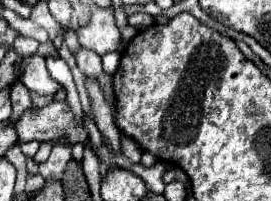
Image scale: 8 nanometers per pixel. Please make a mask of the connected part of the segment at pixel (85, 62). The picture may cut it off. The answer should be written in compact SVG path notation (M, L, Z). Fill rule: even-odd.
M79 47L77 51L73 51L75 55L75 61L77 61L77 67L87 75L87 77L95 77L99 79L107 99L113 103L113 91L111 91L111 75L107 75L101 67L101 57L91 51L91 49L85 49L85 47Z

